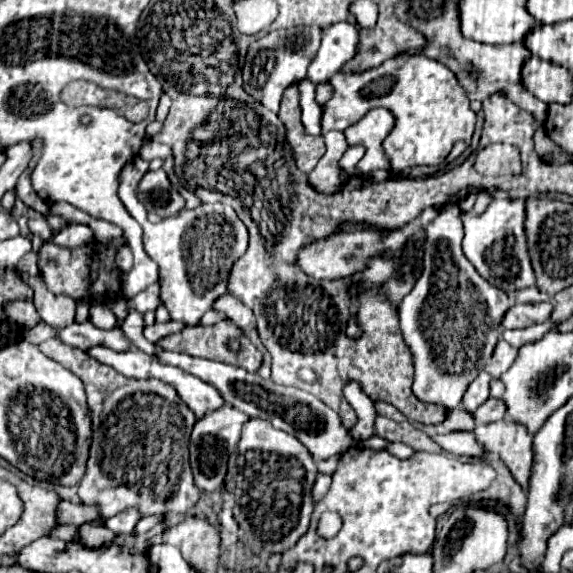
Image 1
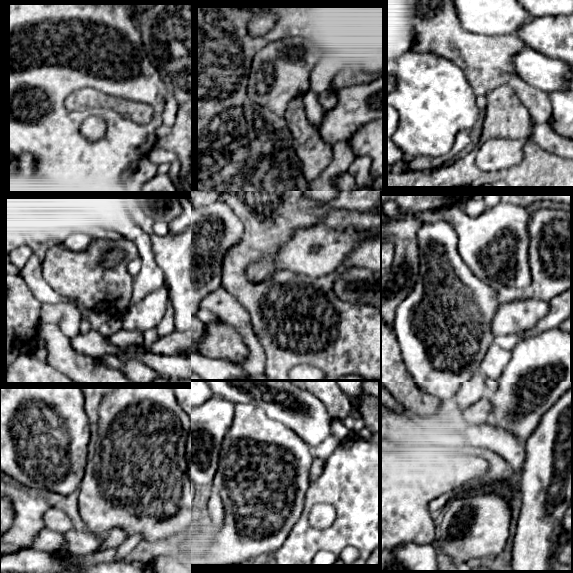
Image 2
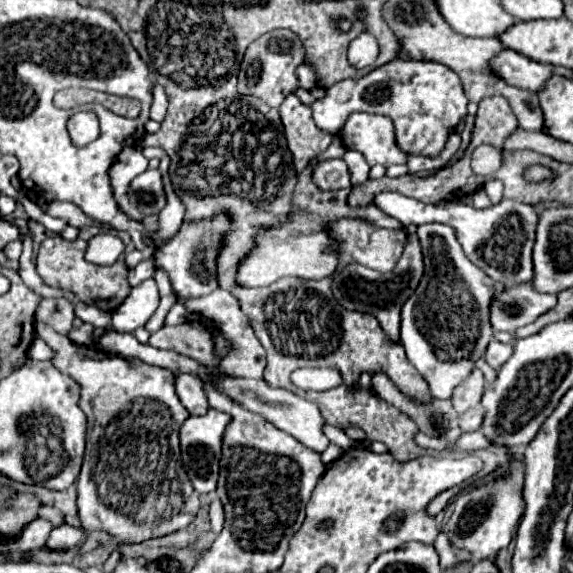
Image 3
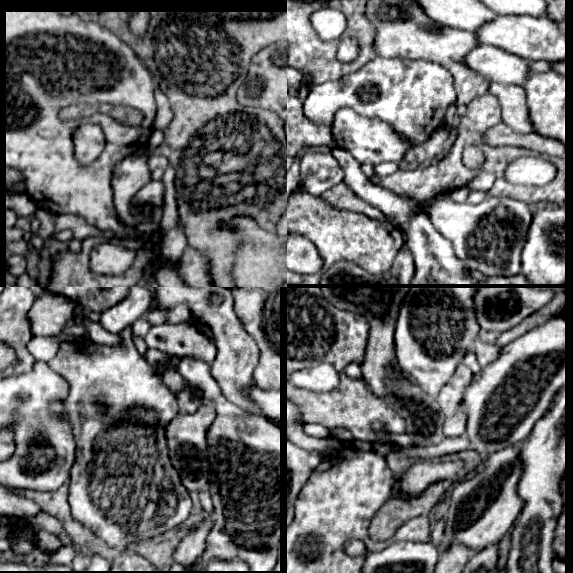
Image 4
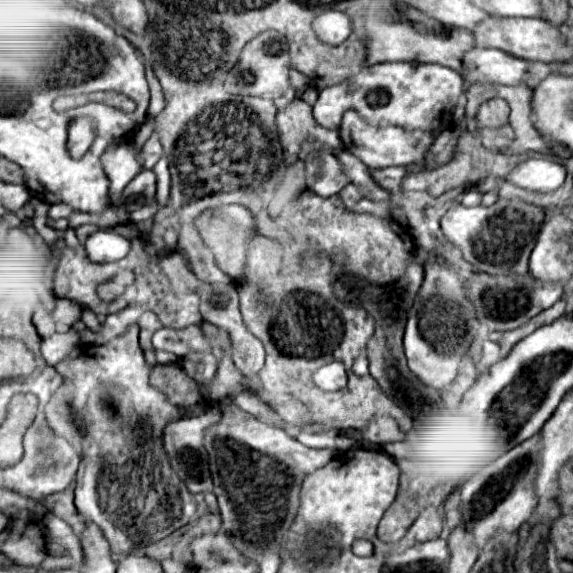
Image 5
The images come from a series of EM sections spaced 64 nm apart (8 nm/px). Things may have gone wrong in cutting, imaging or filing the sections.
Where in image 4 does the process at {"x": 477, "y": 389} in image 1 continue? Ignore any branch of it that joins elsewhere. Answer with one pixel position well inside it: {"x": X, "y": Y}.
{"x": 449, "y": 399}

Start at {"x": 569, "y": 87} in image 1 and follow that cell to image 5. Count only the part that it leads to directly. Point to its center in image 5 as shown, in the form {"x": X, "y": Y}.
{"x": 480, "y": 66}

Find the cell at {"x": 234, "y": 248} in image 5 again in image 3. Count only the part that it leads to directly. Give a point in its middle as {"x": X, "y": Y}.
{"x": 297, "y": 248}

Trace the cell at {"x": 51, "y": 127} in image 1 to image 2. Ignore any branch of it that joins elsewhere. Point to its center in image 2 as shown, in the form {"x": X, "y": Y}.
{"x": 39, "y": 49}

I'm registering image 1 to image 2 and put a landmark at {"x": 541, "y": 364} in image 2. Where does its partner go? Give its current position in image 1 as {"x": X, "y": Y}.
{"x": 545, "y": 360}

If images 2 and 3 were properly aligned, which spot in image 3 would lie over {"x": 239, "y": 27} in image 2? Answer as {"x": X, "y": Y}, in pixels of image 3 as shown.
{"x": 232, "y": 19}

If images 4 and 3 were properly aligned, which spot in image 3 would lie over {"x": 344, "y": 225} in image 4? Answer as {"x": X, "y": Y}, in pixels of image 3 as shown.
{"x": 353, "y": 228}

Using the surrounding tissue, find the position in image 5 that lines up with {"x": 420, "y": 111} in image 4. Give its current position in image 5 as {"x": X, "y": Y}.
{"x": 429, "y": 114}

